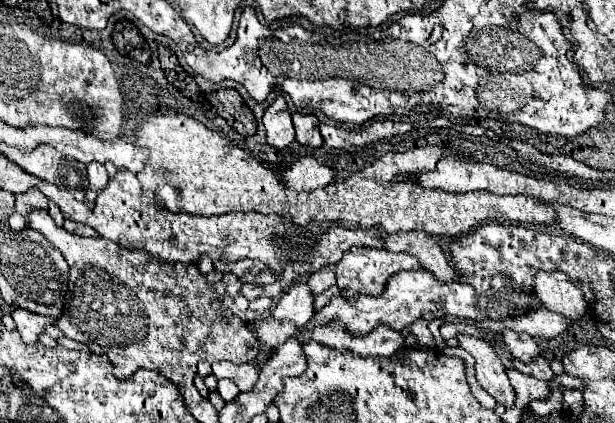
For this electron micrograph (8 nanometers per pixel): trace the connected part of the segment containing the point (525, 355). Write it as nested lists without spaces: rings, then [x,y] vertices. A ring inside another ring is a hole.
[[[503,329],[501,339],[509,347],[509,351],[515,359],[521,359],[521,361],[529,363],[531,359],[535,359],[539,355],[539,345],[527,333],[515,333],[511,329]]]

